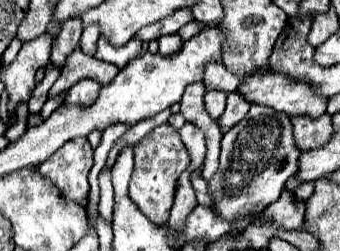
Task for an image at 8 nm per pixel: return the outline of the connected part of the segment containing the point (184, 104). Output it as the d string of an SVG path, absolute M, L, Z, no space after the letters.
M192 83L190 87L186 87L184 97L180 101L180 113L186 117L186 121L198 125L206 133L207 151L202 177L208 182L219 168L220 139L222 139L222 135L220 135L218 123L206 113L204 93L206 93L204 83Z

